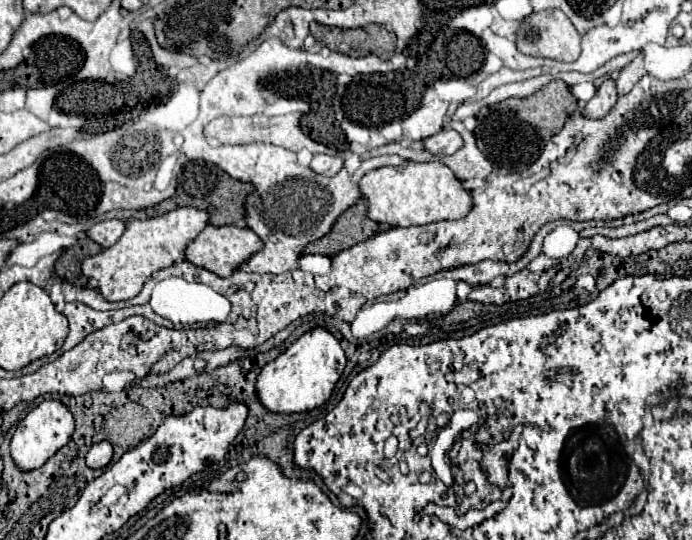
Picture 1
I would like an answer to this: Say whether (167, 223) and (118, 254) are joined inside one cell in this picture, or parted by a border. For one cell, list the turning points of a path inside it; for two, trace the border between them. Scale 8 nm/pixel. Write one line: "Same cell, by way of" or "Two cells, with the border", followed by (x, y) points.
Same cell, by way of (142, 243)

